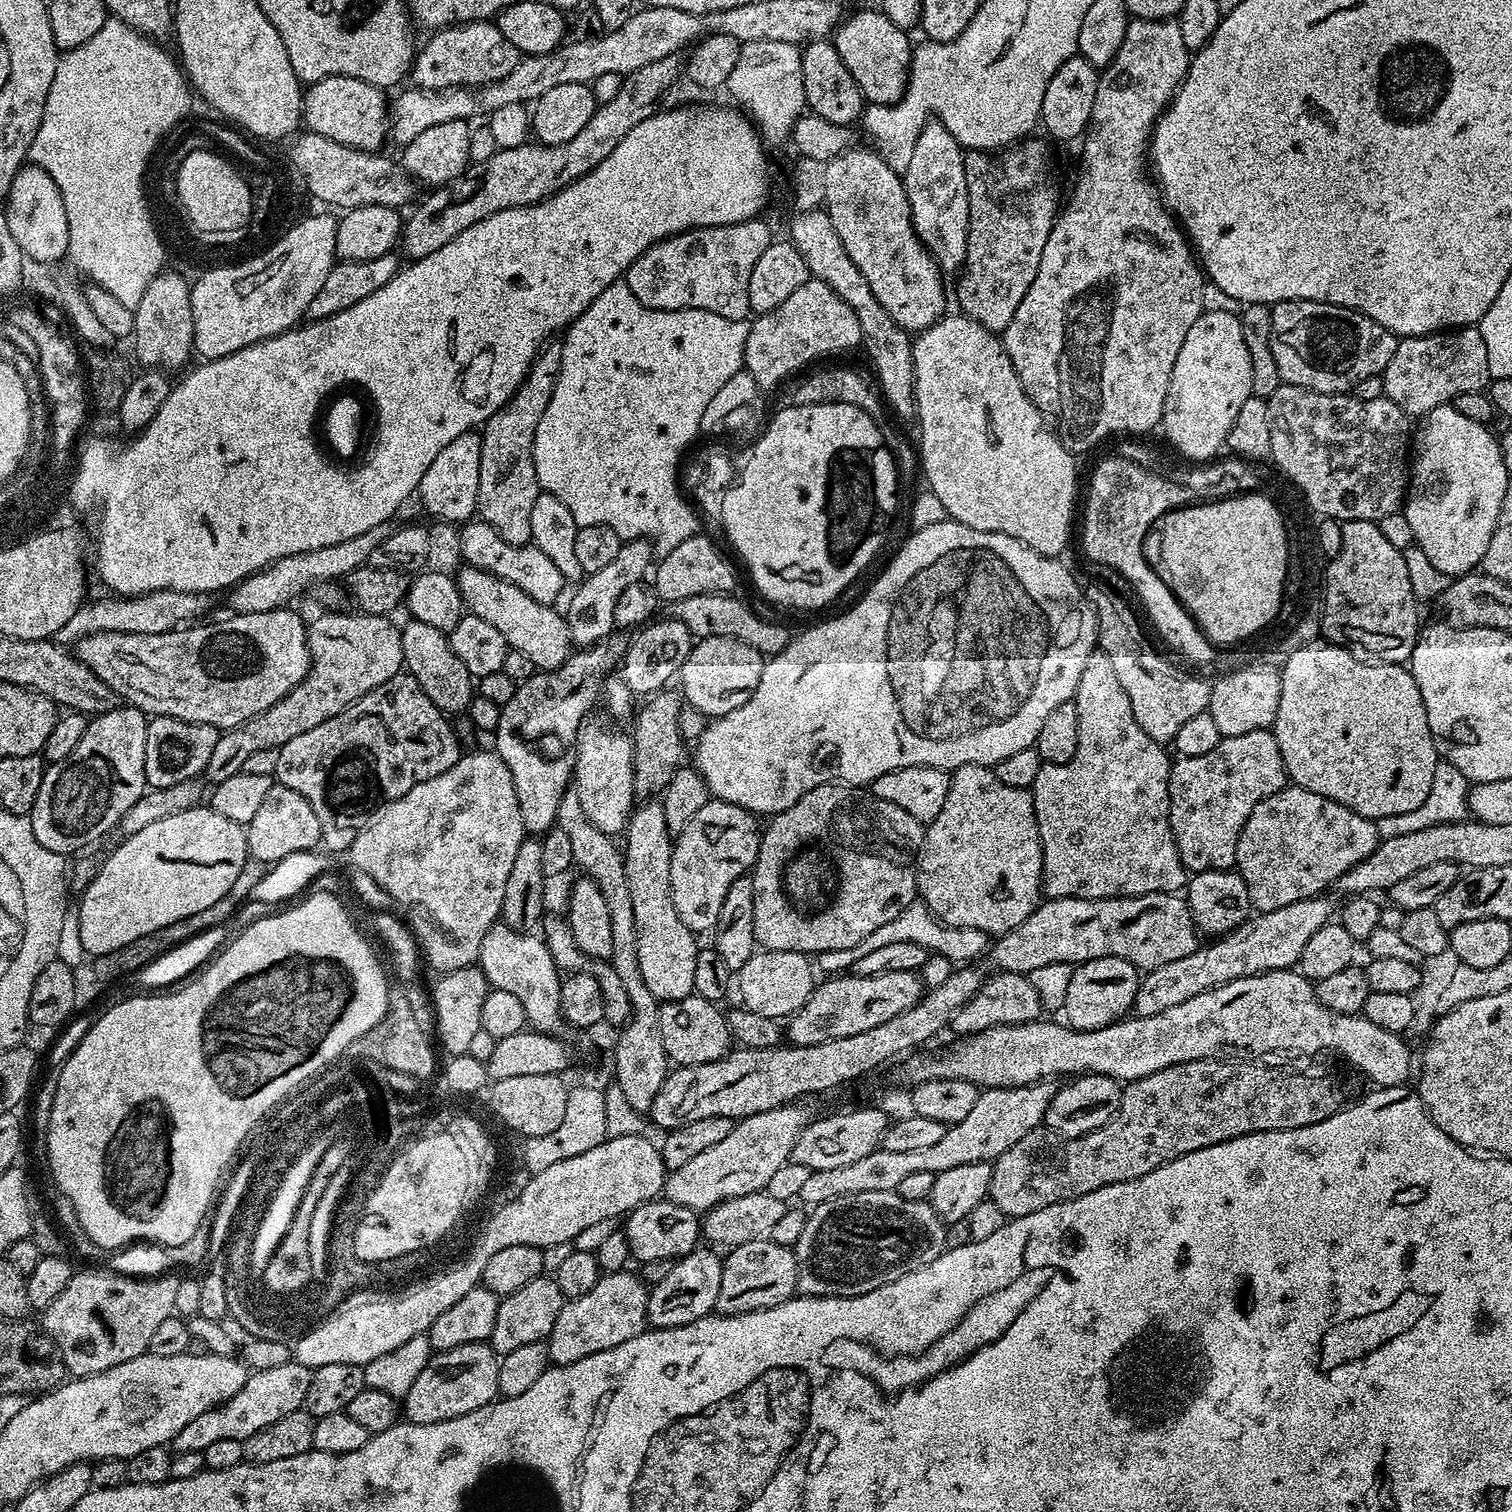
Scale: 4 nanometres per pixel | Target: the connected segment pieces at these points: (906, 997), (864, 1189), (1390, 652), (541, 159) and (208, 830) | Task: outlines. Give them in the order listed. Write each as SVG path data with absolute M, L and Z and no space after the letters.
M887 972L877 976L836 974L825 980L828 980L825 984L817 983L813 987L807 1002L787 1021L786 1036L787 1039L788 1036L792 1039L789 1041L795 1046L818 1046L818 1042L850 1038L850 1034L863 1034L864 1031L879 1026L881 1022L887 1022L889 1018L902 1014L902 1010L910 1010L910 1006L917 1004L926 991L924 983L915 972Z
M1055 1079L1039 1080L1033 1084L1023 1084L1017 1088L984 1088L978 1102L974 1102L974 1110L962 1118L962 1122L947 1125L942 1134L942 1142L929 1146L923 1150L914 1150L908 1153L886 1150L883 1146L875 1148L866 1158L858 1158L858 1162L850 1162L847 1166L837 1166L830 1170L812 1172L806 1178L798 1197L799 1203L804 1206L815 1206L822 1202L834 1202L834 1198L842 1198L850 1194L874 1194L875 1192L894 1192L898 1182L903 1182L909 1174L926 1174L927 1172L941 1172L951 1170L954 1166L966 1166L966 1162L991 1162L997 1160L1014 1142L1026 1138L1030 1130L1044 1124L1044 1115L1054 1098L1058 1087Z
M1346 520L1341 523L1342 550L1327 561L1323 584L1328 586L1328 599L1332 606L1330 624L1322 630L1327 643L1339 644L1361 657L1377 664L1407 665L1412 659L1416 639L1420 637L1422 623L1414 590L1410 586L1410 573L1406 570L1403 551L1389 541L1374 520Z
M679 55L658 58L658 62L650 62L650 66L642 66L642 70L634 70L624 77L622 90L618 90L618 98L614 102L599 105L596 112L582 126L582 131L574 134L570 142L545 146L539 142L529 142L513 148L502 148L486 162L469 163L468 169L458 178L448 184L439 185L416 209L412 217L402 224L402 235L398 241L399 247L404 247L403 255L409 261L426 258L426 254L434 254L434 250L442 250L450 238L458 238L462 230L474 226L474 222L482 222L482 218L490 218L490 214L498 214L511 208L525 208L531 204L539 204L549 196L560 192L567 184L582 178L638 122L650 118L655 112L661 111L668 91L676 84L676 79L682 76L682 60Z
M197 806L186 809L185 812L173 814L162 819L160 822L153 822L150 826L143 827L138 833L129 835L122 840L124 841L105 858L104 864L102 860L102 863L96 869L96 877L88 883L87 888L83 889L81 896L84 897L78 901L82 946L85 953L92 958L109 955L112 951L122 950L124 947L130 946L132 942L137 941L138 938L142 938L144 935L148 935L160 927L168 926L170 923L178 922L192 914L197 914L200 910L206 910L207 907L214 906L214 902L221 900L234 886L234 881L242 874L244 864L250 859L248 854L248 833L245 825L238 822L230 822L230 818L222 818L222 814L215 812L211 806Z

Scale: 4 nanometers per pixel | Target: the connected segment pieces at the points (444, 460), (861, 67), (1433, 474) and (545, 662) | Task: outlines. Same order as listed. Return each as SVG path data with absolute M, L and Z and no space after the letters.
M470 430L454 438L454 442L450 442L450 446L445 446L438 453L438 458L430 462L426 474L422 474L422 482L418 489L421 506L430 515L437 516L440 520L449 520L452 524L459 525L473 519L477 515L478 470L481 458L480 438L475 431Z
M879 10L856 12L841 19L834 33L834 43L842 62L846 62L846 70L850 70L854 82L858 82L868 104L891 106L904 97L913 49L913 45L908 44L908 36L905 29L894 26L894 22Z
M1443 404L1430 410L1422 418L1420 428L1421 452L1415 453L1410 464L1410 479L1402 513L1410 522L1415 547L1430 558L1430 563L1442 574L1450 577L1467 576L1484 563L1486 546L1498 526L1498 514L1502 510L1502 498L1506 498L1506 486L1510 482L1510 470L1502 458L1499 439L1492 437L1492 428L1473 422L1458 414L1452 404Z
M461 567L460 573L455 573L454 579L460 597L464 600L465 609L471 615L490 622L490 626L498 626L502 630L502 638L506 638L509 648L522 650L530 662L538 670L547 670L562 666L570 655L573 647L568 633L568 621L555 611L553 605L534 602L530 594L518 590L510 582L498 578L493 572L483 572L477 568Z

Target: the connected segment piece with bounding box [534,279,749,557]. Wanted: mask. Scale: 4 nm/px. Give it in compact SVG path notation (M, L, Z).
M623 279L615 280L613 284L606 286L606 290L602 290L602 294L598 294L598 298L594 298L594 302L590 302L590 306L586 306L584 313L573 324L568 325L562 336L562 366L558 374L558 382L554 386L554 394L550 394L550 406L546 406L545 412L542 413L542 422L538 422L538 430L534 434L534 474L538 478L541 489L549 492L554 498L558 498L558 502L562 502L562 506L566 506L566 510L570 510L570 514L574 514L574 522L577 528L582 526L610 526L610 530L614 530L619 534L621 541L651 540L657 557L664 556L670 550L674 550L674 546L679 546L681 542L686 542L686 538L692 536L692 516L688 516L688 508L684 508L684 504L680 504L680 499L676 497L676 488L672 488L672 467L676 465L676 452L680 452L681 446L688 446L688 436L692 436L692 432L696 428L696 420L700 420L700 412L706 411L710 398L714 397L716 391L722 390L722 386L732 375L738 374L744 368L744 351L746 350L748 326L748 320L722 318L722 314L714 314L710 310L683 308L682 310L667 312L657 308L647 308L642 306L642 302L638 302L638 298L634 298L634 290L630 290L630 286Z

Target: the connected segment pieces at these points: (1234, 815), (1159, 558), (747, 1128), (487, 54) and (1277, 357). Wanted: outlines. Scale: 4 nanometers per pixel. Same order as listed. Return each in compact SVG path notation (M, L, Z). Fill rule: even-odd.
M1263 728L1250 730L1250 734L1225 736L1218 746L1207 754L1198 754L1198 758L1185 756L1172 760L1170 770L1170 826L1174 834L1174 842L1178 846L1178 854L1182 858L1189 873L1195 874L1214 870L1215 868L1231 869L1236 862L1238 838L1246 826L1246 818L1262 802L1262 798L1270 798L1278 790L1286 786L1286 773L1282 762L1282 750L1278 750L1275 731Z
M1267 495L1260 500L1237 498L1236 504L1220 504L1220 508L1196 508L1196 512L1180 512L1180 516L1168 516L1168 520L1160 520L1160 524L1156 524L1156 532L1152 532L1152 540L1148 540L1148 565L1154 570L1154 574L1158 574L1158 578L1162 578L1162 582L1166 582L1166 586L1170 586L1180 605L1192 615L1205 636L1216 636L1216 641L1236 640L1236 636L1244 636L1244 632L1260 628L1260 624L1264 624L1264 620L1272 616L1272 608L1276 608L1276 592L1280 592L1280 576L1284 576L1284 540L1289 536L1289 529L1284 528L1279 510L1271 504Z
M800 1102L783 1104L781 1108L746 1116L743 1120L733 1123L730 1135L723 1142L710 1146L710 1150L702 1150L702 1154L690 1158L686 1166L673 1168L665 1175L663 1197L675 1205L686 1206L697 1212L707 1212L726 1199L765 1191L770 1178L776 1171L782 1170L784 1164L789 1163L792 1148L798 1142L798 1134L802 1134L802 1130L808 1125L810 1113L802 1105Z
M471 20L469 24L453 24L433 31L424 49L415 53L410 80L415 87L426 90L443 88L479 88L481 84L506 78L522 58L522 53L507 40L495 23Z
M1283 300L1282 302L1271 305L1270 315L1272 318L1270 322L1270 350L1274 354L1274 362L1278 362L1280 379L1285 384L1302 386L1303 388L1309 388L1322 394L1348 394L1356 389L1358 382L1383 374L1390 362L1390 358L1394 358L1394 350L1398 343L1396 333L1391 332L1386 326L1374 322L1374 318L1370 318L1361 312L1356 312L1352 308L1343 308L1337 304L1327 304L1325 300Z

